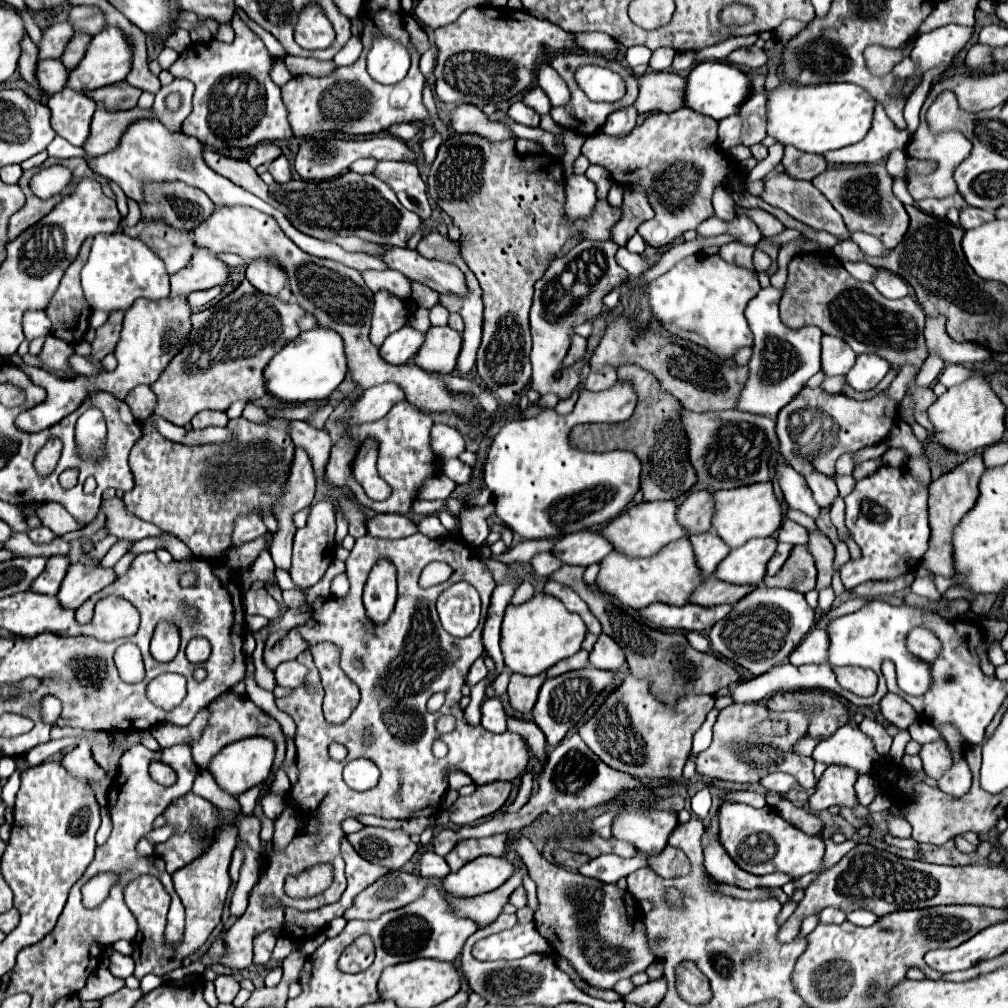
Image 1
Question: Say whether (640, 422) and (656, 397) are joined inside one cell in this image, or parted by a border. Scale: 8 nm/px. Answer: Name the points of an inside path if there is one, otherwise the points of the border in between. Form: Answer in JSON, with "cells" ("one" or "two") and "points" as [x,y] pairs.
{"cells":"one","points":[[649,410]]}

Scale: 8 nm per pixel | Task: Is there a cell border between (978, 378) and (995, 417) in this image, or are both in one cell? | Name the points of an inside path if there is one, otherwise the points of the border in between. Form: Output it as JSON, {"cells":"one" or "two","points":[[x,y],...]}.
{"cells":"one","points":[[980,399]]}

